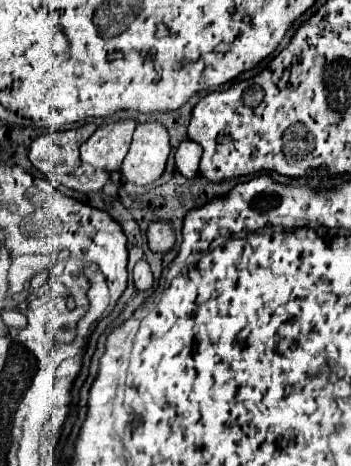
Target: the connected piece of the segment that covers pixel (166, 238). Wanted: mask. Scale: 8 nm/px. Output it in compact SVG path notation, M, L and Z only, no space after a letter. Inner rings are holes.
M152 222L146 228L146 236L148 236L148 248L156 254L168 254L174 246L176 246L176 234L174 228L166 222Z

